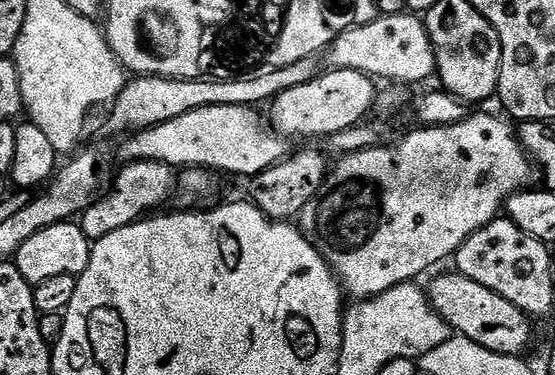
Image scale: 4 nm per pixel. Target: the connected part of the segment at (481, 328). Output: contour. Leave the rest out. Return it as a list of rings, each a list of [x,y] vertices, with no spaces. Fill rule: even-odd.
[[[450,271],[439,274],[427,285],[427,292],[434,311],[446,321],[454,334],[479,343],[479,347],[487,347],[487,351],[519,357],[533,341],[534,322],[529,314],[515,307],[515,303],[503,299],[503,295],[483,287],[483,283],[475,283],[461,273]]]

